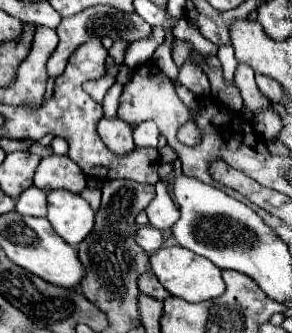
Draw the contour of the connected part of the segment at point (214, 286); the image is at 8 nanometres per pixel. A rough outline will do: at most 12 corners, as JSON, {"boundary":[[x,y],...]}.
{"boundary":[[160,248],[150,268],[186,302],[224,292],[218,266],[182,248]]}

